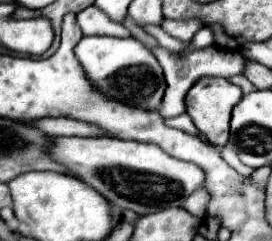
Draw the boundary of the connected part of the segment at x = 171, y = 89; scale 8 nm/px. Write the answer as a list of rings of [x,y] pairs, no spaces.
[[[206,47],[206,49],[200,49],[200,51],[194,51],[182,59],[178,59],[176,55],[168,53],[164,48],[152,49],[155,57],[160,61],[160,65],[164,67],[164,75],[166,75],[166,95],[162,99],[162,105],[158,109],[158,113],[162,117],[176,117],[180,113],[184,113],[184,95],[188,93],[188,89],[192,87],[194,81],[198,81],[200,77],[208,77],[208,75],[214,75],[214,77],[232,77],[232,75],[240,75],[242,73],[242,55],[238,51],[224,51],[224,49],[218,49],[218,47]]]

